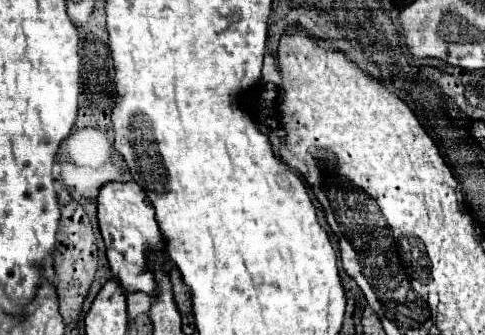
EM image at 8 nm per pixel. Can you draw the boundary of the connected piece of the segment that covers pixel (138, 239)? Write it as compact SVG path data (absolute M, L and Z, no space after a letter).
M133 180L131 182L107 182L101 186L99 196L97 196L97 218L99 218L101 236L107 248L107 260L109 260L109 266L115 278L121 282L121 286L127 292L141 290L153 296L157 290L157 284L147 264L149 264L149 254L153 250L163 248L163 238L155 222L155 208L147 200L147 194Z

